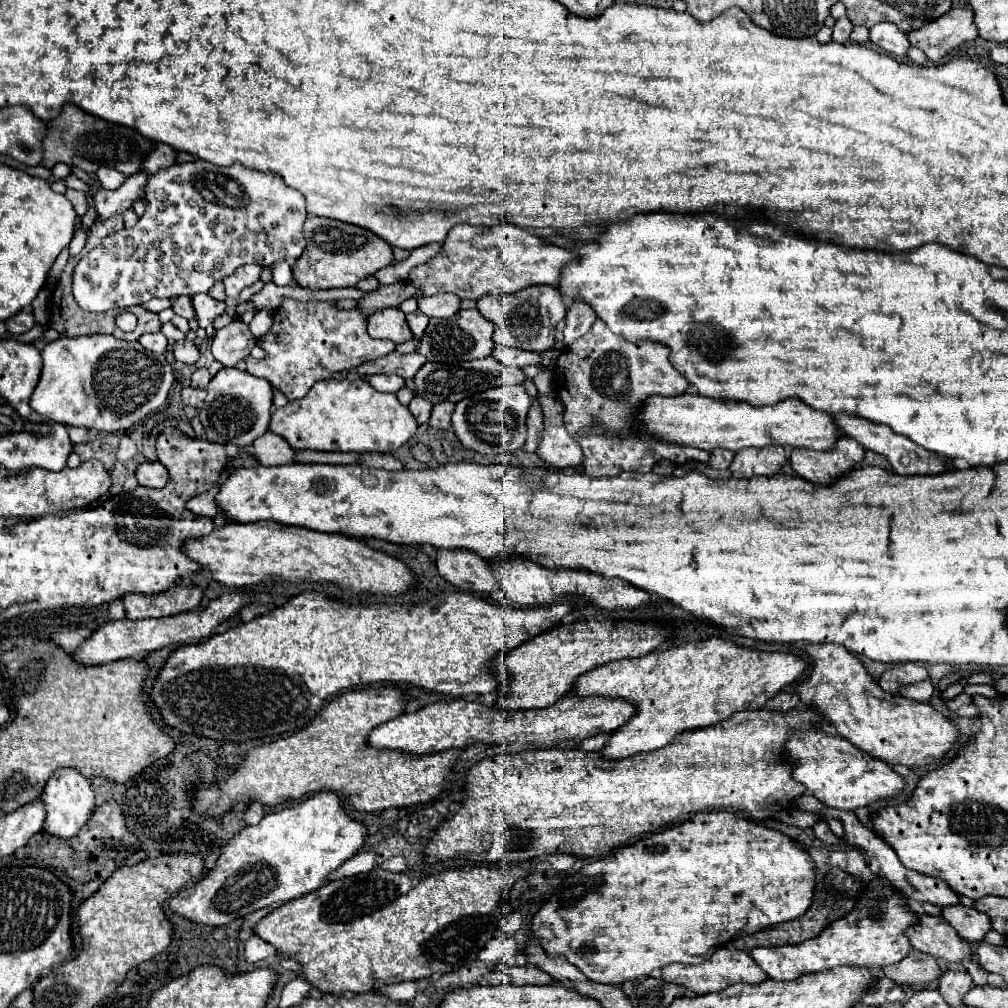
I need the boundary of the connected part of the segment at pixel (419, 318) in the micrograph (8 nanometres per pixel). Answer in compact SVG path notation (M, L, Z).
M414 311L414 313L408 313L406 315L406 321L408 321L408 327L410 327L412 335L416 339L420 339L422 333L424 333L424 329L426 329L426 325L428 325L428 317L422 315L420 311Z

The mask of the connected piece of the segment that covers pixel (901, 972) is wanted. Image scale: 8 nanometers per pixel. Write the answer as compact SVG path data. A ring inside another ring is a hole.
M910 951L910 955L902 959L902 963L884 967L882 971L888 979L892 979L898 985L932 983L942 975L938 961L932 955L926 955L922 951Z

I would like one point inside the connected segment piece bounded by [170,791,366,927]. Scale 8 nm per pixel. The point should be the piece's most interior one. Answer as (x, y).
(289, 853)

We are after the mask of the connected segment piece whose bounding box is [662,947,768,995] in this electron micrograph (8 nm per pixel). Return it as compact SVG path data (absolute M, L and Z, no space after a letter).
M718 947L714 951L714 955L700 965L682 965L682 963L666 965L662 969L662 979L666 979L668 983L682 985L682 987L694 991L696 995L706 995L706 993L722 991L734 983L750 983L750 985L762 983L768 979L768 975L754 963L754 959L746 951L740 951L736 947Z

